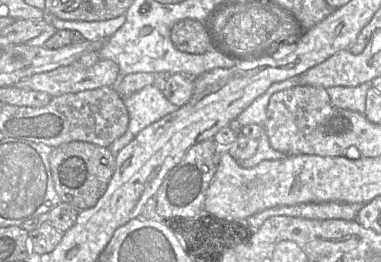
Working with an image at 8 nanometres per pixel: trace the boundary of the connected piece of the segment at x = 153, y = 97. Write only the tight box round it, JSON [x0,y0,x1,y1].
[109,85,179,156]

